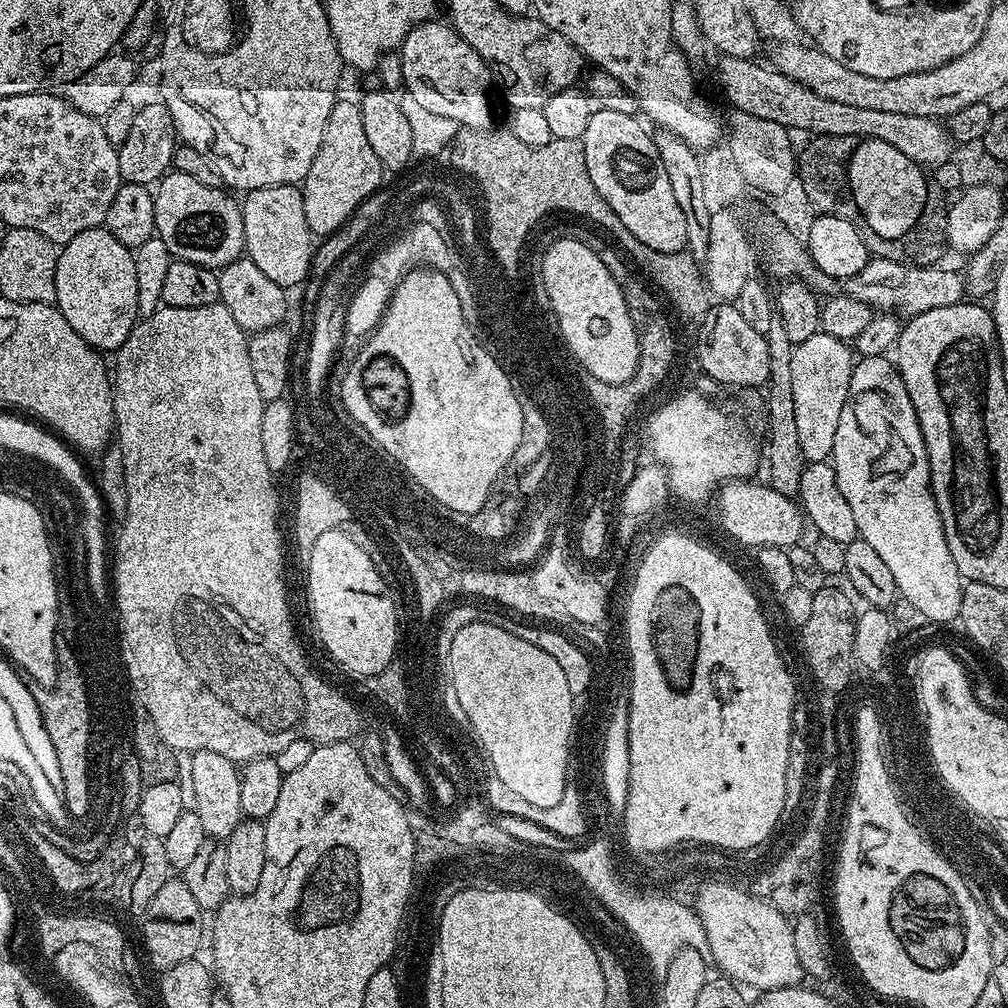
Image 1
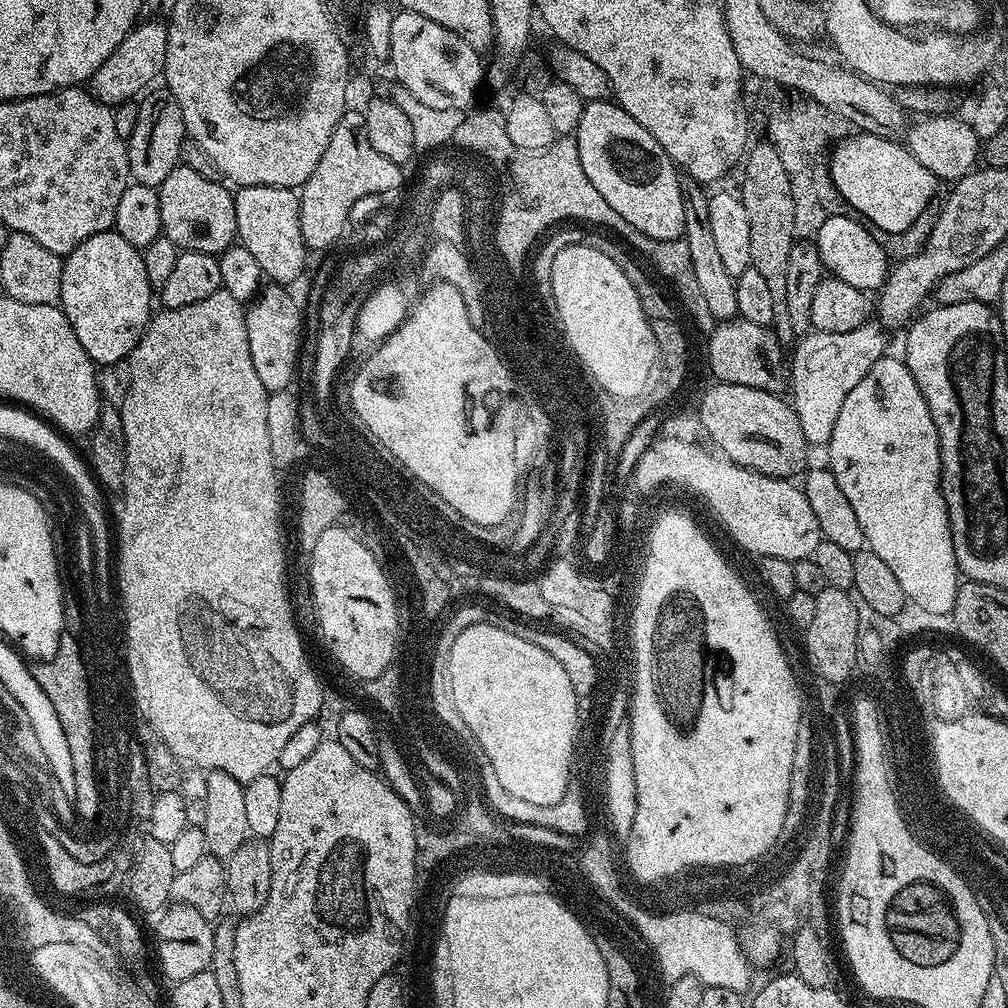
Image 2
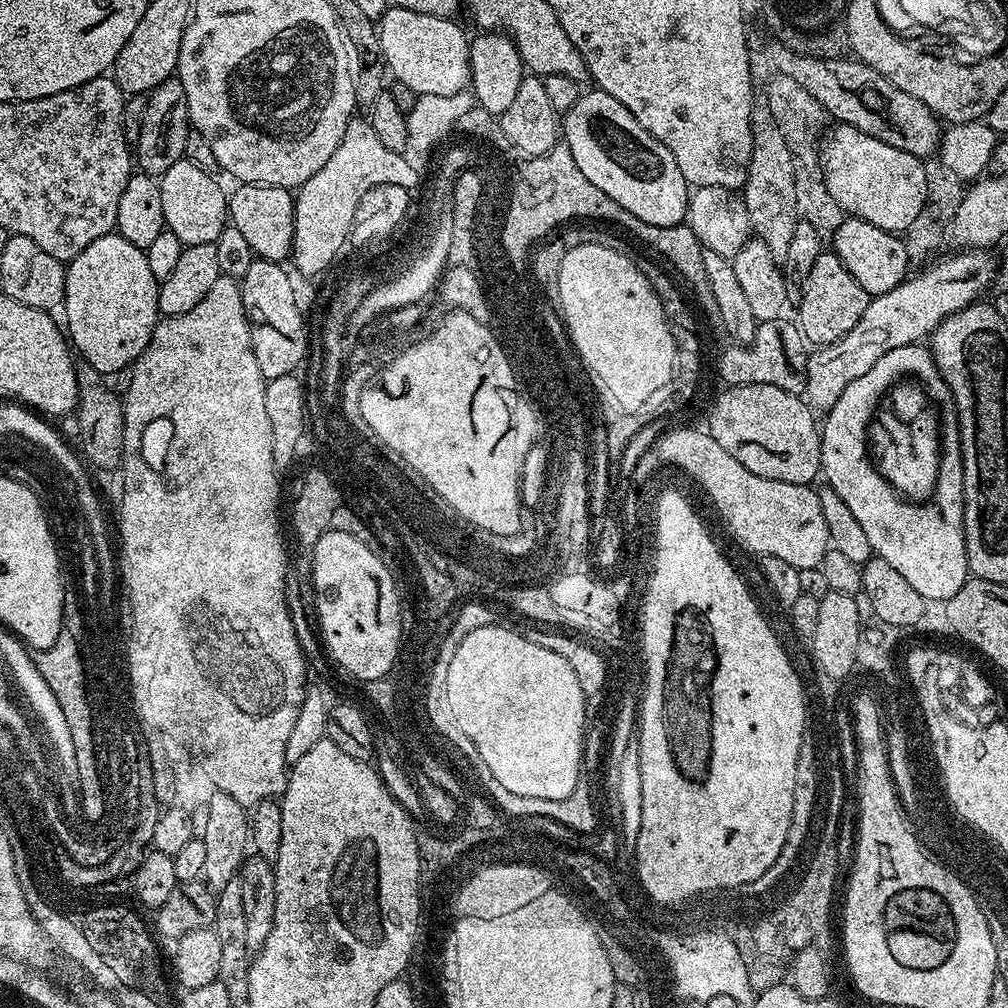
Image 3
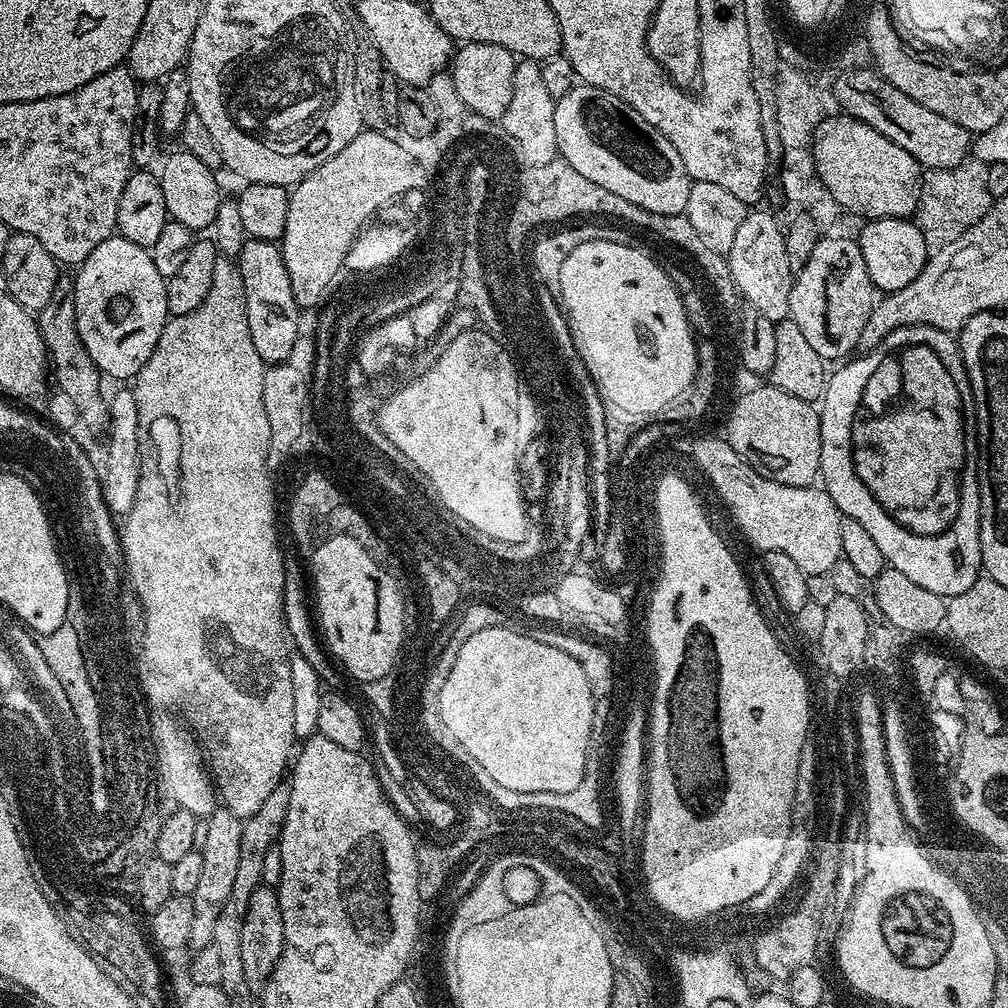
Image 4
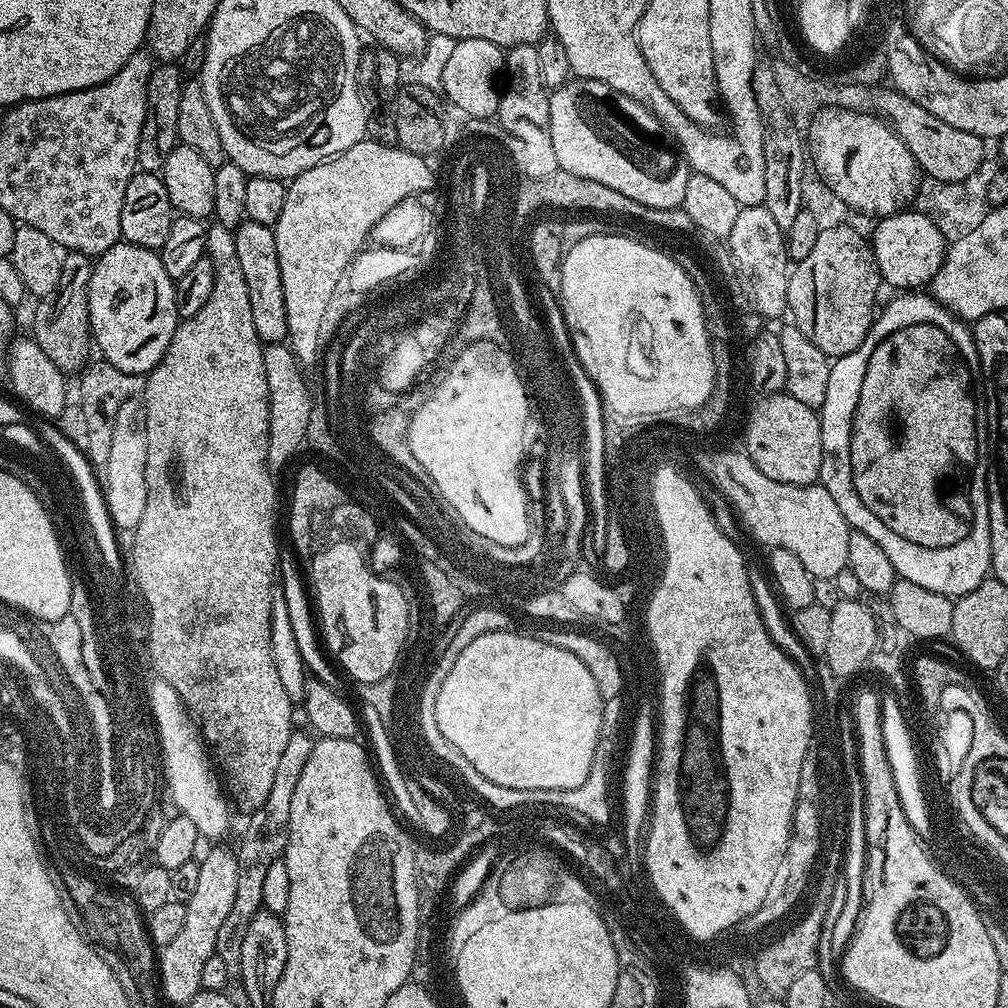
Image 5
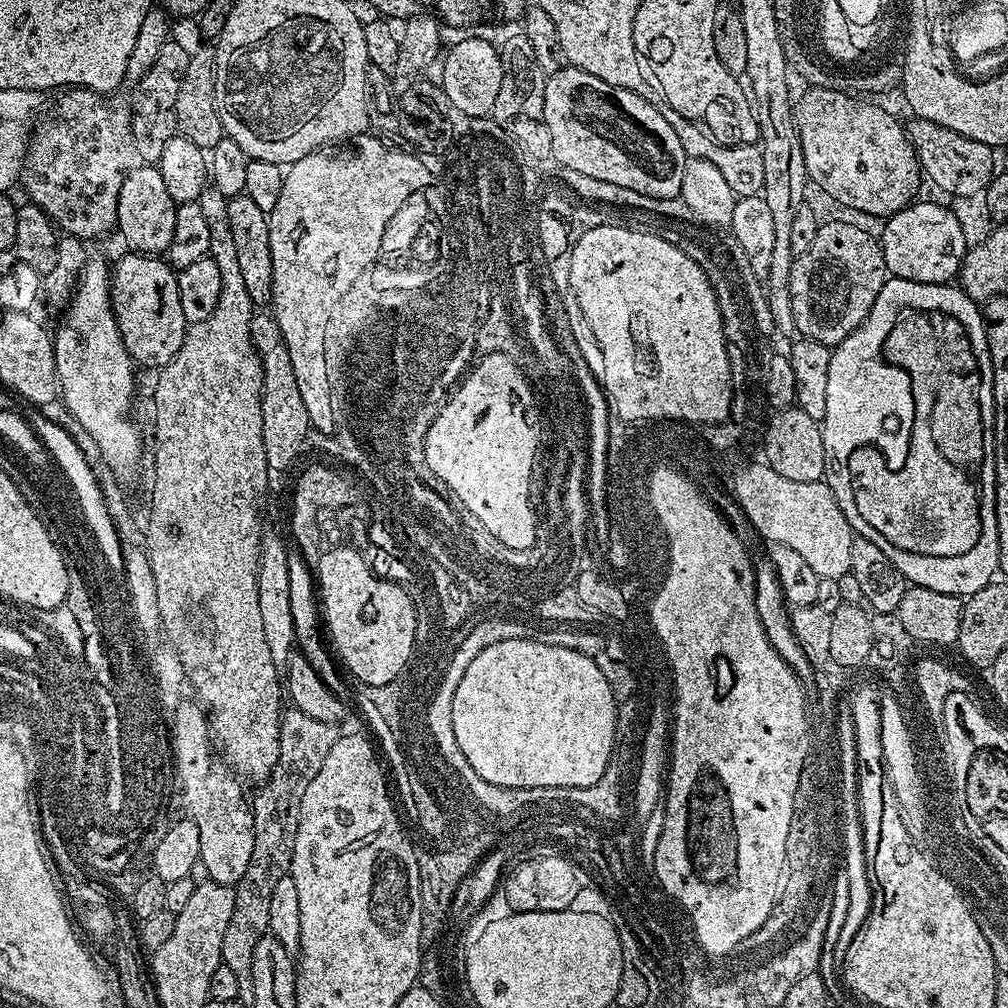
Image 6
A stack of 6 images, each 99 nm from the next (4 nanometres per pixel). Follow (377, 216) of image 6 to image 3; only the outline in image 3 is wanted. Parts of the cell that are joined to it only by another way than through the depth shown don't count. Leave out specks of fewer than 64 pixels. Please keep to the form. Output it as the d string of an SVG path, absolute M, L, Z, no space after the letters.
M353 118L350 121L346 126L346 134L342 138L338 150L334 150L334 154L330 154L330 162L326 162L326 166L322 166L322 170L318 170L318 174L314 174L314 178L301 184L294 196L296 213L294 214L294 242L290 260L291 263L296 263L296 268L302 275L316 276L319 272L324 274L335 265L332 263L335 262L340 247L349 243L349 232L352 229L359 199L371 187L381 186L383 183L393 183L394 186L402 186L409 190L415 189L416 168L407 158L409 159L405 153L389 150L387 146L383 145L368 118L362 118L362 120Z

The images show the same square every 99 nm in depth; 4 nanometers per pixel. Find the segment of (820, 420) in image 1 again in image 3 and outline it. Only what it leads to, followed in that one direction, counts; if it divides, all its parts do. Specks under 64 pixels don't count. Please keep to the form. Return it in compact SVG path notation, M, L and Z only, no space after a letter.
M960 250L955 254L957 256L948 256L945 260L938 261L937 264L929 263L923 269L925 272L921 276L909 275L898 286L894 286L894 290L881 296L871 297L866 310L855 323L854 330L850 330L842 338L838 338L838 342L817 347L809 355L804 375L804 392L807 403L817 413L827 414L834 406L834 402L838 402L842 390L846 390L846 386L850 386L850 382L854 382L854 378L862 378L862 374L866 374L866 370L870 370L870 366L874 366L874 362L878 362L878 358L882 358L882 354L890 354L890 350L898 350L898 346L914 344L931 337L937 326L946 318L950 318L950 314L958 314L958 310L977 303L983 297L980 295L987 290L991 280L993 283L994 277L997 275L997 257L988 250Z

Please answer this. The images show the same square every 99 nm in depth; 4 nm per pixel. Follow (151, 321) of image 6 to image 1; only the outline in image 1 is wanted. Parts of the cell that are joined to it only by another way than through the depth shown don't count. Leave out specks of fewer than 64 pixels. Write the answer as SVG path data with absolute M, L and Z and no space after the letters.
M101 226L91 228L63 245L58 252L58 270L56 271L56 303L62 318L78 330L78 334L95 351L101 354L115 353L117 348L130 338L130 330L138 323L140 311L138 310L138 277L134 271L133 249L126 247L114 234Z

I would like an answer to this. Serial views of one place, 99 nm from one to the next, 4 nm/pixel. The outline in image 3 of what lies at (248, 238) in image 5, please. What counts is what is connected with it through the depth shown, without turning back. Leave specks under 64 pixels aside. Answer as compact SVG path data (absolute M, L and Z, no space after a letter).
M253 259L250 270L240 284L242 306L248 315L248 325L254 346L254 358L258 358L258 370L262 370L265 381L291 376L296 367L305 363L308 355L310 333L300 313L300 300L296 288L288 277L283 263L275 260Z

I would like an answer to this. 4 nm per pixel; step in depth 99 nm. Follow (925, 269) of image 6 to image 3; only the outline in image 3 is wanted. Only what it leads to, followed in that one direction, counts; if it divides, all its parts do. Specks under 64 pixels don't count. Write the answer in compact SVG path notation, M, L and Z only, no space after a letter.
M844 219L842 226L838 226L838 230L832 233L830 243L831 251L835 252L842 266L850 270L854 281L868 292L869 297L881 296L894 290L894 286L898 286L909 275L910 263L904 240L897 233L882 230L870 222Z

